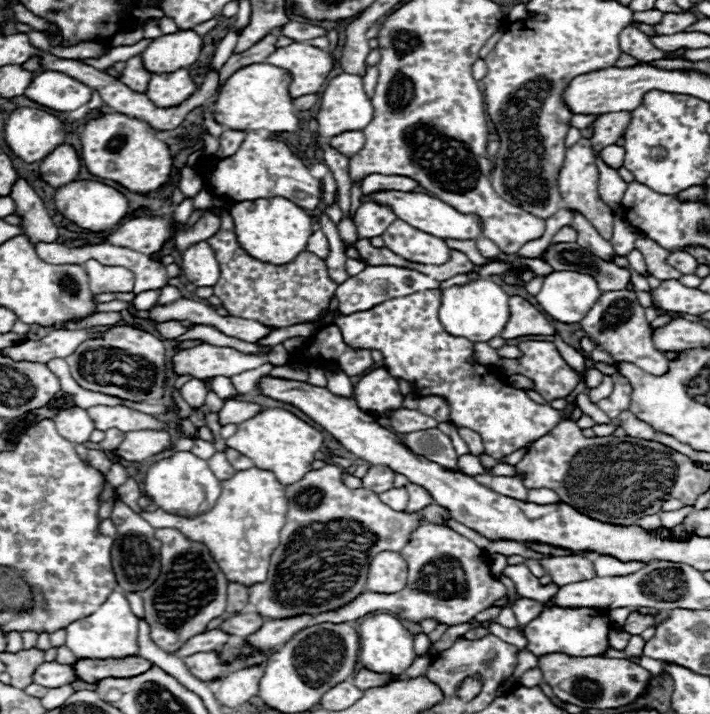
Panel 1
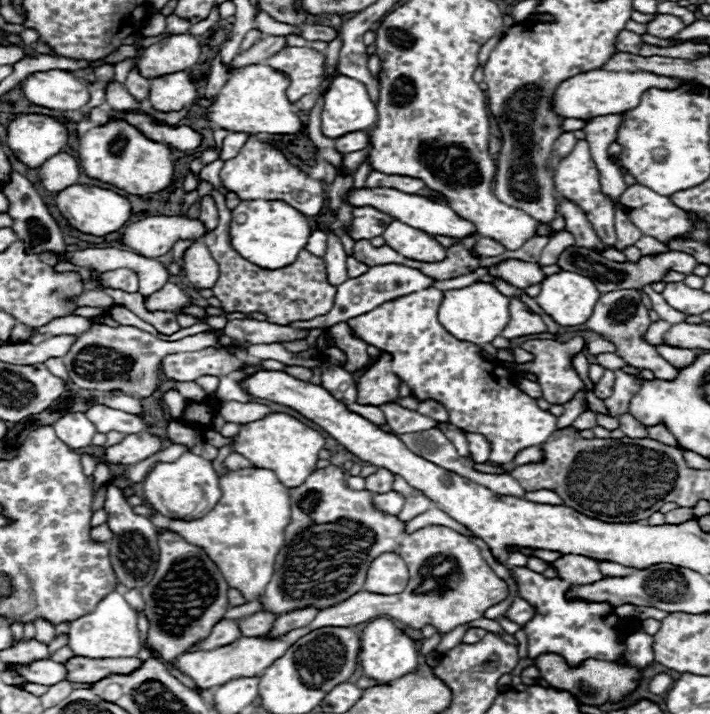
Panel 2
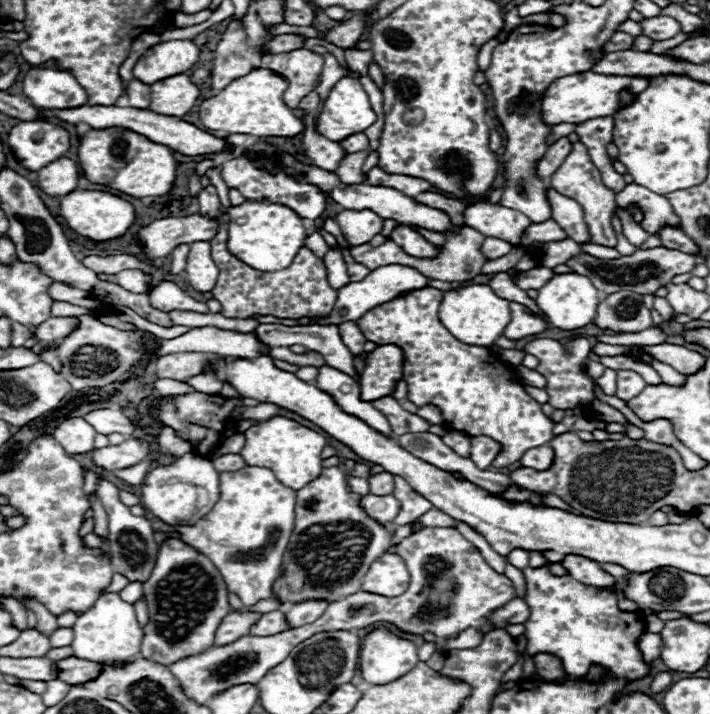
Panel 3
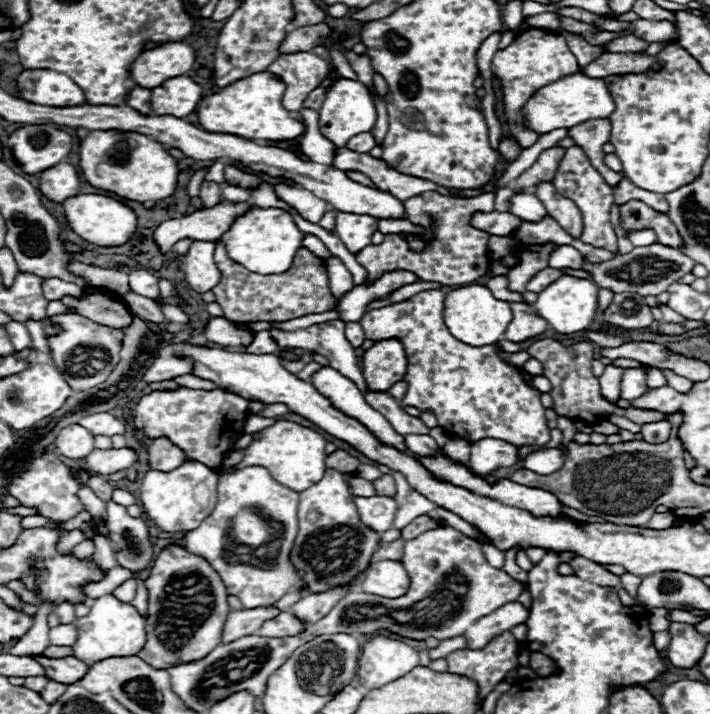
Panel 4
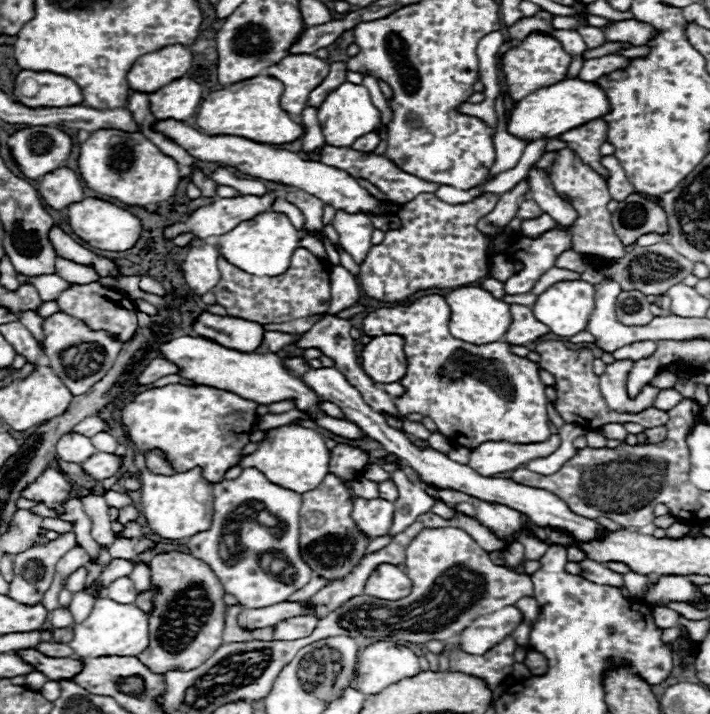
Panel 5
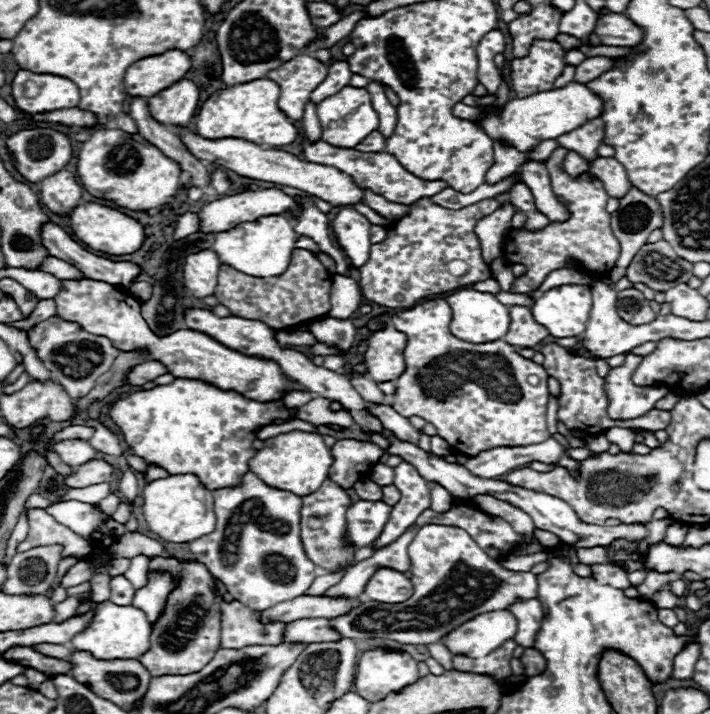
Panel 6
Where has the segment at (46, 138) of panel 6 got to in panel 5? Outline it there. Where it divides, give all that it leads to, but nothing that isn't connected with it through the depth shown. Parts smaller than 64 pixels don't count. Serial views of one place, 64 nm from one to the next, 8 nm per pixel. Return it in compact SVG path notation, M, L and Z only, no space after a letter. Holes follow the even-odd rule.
M30 126L14 132L8 138L8 146L20 172L30 180L38 180L68 160L72 140L62 130Z

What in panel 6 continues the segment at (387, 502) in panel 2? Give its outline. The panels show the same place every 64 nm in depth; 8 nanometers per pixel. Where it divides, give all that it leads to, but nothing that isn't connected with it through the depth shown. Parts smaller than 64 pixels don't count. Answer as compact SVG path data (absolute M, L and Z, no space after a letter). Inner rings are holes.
M358 500L356 504L350 506L350 510L346 512L346 540L358 550L362 546L372 544L378 534L382 532L388 516L390 516L390 508L388 504L384 504L382 500L378 502L366 502L366 500Z

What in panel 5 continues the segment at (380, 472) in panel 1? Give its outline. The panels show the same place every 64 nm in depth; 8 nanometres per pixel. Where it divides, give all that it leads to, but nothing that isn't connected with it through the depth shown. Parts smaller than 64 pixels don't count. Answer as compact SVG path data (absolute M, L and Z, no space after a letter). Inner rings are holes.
M392 480L380 482L380 484L378 484L378 490L380 490L380 498L384 498L384 500L394 502L394 500L398 498L398 490L396 490L396 486L394 486Z

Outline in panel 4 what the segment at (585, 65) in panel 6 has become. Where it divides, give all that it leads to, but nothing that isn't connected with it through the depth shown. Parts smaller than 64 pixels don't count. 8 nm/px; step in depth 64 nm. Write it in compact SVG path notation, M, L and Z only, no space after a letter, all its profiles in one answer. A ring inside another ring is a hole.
M620 52L620 54L602 54L598 60L590 62L582 72L586 72L586 76L590 76L590 78L606 78L610 74L646 72L648 68L660 70L660 62L654 56Z

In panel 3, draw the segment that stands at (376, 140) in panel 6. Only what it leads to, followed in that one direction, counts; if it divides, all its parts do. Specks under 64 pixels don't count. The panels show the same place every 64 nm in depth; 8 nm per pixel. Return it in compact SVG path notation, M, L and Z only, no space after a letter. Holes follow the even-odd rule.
M362 132L362 134L358 134L358 136L346 138L340 146L342 146L346 152L362 152L362 150L368 148L368 144L370 144L370 140L368 140L368 136Z

